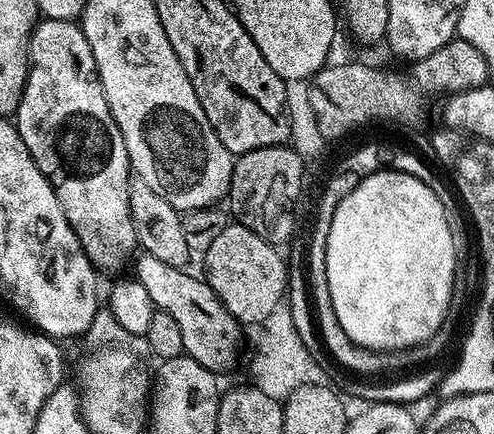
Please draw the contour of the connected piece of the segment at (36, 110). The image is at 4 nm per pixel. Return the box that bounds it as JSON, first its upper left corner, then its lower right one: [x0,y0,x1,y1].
[16,19,140,272]

